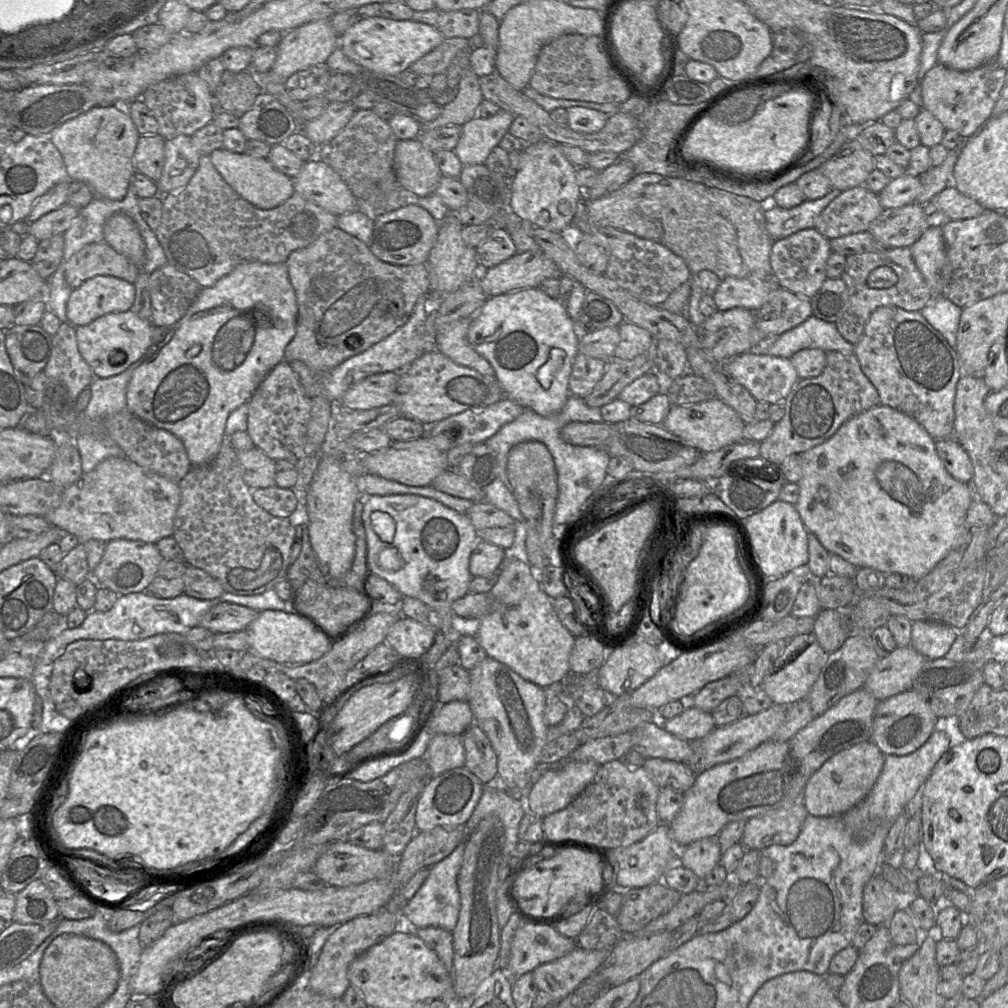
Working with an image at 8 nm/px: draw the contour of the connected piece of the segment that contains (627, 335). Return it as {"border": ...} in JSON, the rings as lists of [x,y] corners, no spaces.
{"border":[[[625,320],[618,326],[618,329],[620,341],[613,358],[631,360],[653,349],[655,339],[646,329]]]}

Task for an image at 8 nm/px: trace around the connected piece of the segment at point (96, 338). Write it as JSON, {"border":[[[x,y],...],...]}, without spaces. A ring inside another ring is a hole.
{"border":[[[133,311],[103,315],[91,323],[76,327],[78,350],[91,368],[95,378],[107,378],[125,371],[142,358],[153,343],[154,325]]]}

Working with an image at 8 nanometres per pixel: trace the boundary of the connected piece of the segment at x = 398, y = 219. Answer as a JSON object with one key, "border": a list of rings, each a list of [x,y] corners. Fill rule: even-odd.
{"border":[[[408,204],[380,215],[374,220],[373,239],[369,246],[380,260],[395,265],[426,263],[439,231],[439,222],[417,204]]]}

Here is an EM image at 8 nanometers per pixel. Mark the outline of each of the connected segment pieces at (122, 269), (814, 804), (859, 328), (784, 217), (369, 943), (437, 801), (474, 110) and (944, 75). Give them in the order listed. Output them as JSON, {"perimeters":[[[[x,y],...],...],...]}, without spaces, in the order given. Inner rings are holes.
{"perimeters":[[[[90,243],[66,264],[65,279],[72,289],[95,276],[112,276],[135,284],[141,270],[107,243]]],[[[870,740],[860,742],[828,759],[809,779],[803,792],[803,803],[813,816],[841,816],[870,793],[881,774],[884,754]]],[[[910,247],[849,255],[841,278],[848,289],[847,307],[835,323],[842,337],[854,346],[860,341],[870,315],[877,308],[896,306],[908,311],[920,311],[933,299],[930,288],[915,264]]],[[[832,189],[816,200],[805,200],[793,208],[774,206],[765,211],[766,229],[774,241],[795,234],[798,231],[815,228],[822,211],[841,193]]],[[[385,906],[370,915],[360,915],[338,925],[326,940],[317,964],[311,969],[308,987],[319,994],[342,998],[350,986],[348,968],[351,962],[364,951],[383,941],[399,928],[399,918]]],[[[465,767],[455,768],[431,778],[424,788],[416,810],[416,832],[428,831],[437,826],[464,827],[478,804],[485,785]]],[[[470,66],[461,77],[456,97],[444,106],[441,115],[437,119],[422,124],[422,131],[447,125],[461,127],[477,116],[479,106],[483,100],[479,77]]],[[[996,60],[968,71],[954,70],[937,63],[926,72],[921,81],[923,108],[937,118],[945,130],[954,130],[962,139],[968,139],[991,117],[993,107],[1003,88],[1005,75],[1006,69]]]]}

